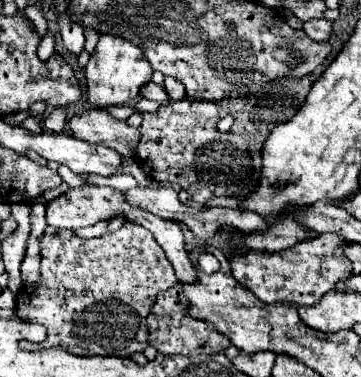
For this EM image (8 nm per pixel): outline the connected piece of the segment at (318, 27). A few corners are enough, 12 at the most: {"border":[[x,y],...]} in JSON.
{"border":[[326,18],[304,22],[304,32],[316,42],[328,42],[332,22]]}

